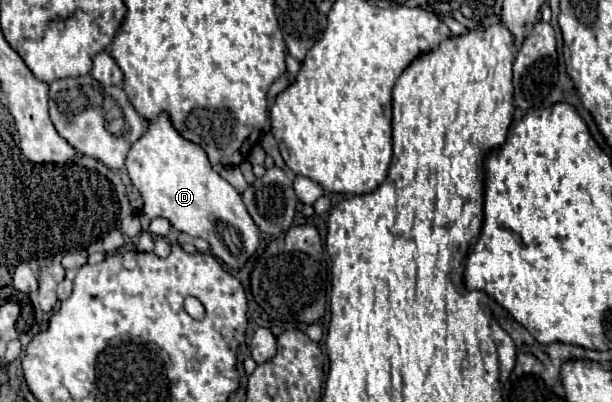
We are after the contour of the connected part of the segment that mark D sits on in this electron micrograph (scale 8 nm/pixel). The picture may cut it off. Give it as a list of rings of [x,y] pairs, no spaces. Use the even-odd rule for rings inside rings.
[[[166,111],[152,119],[144,135],[132,143],[126,155],[126,171],[142,195],[142,213],[146,217],[168,219],[178,231],[206,239],[224,265],[240,269],[256,251],[260,243],[258,227],[248,215],[240,193],[212,169],[200,145],[176,131]]]

